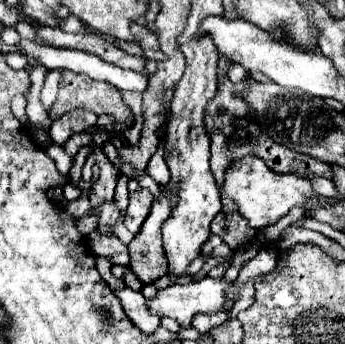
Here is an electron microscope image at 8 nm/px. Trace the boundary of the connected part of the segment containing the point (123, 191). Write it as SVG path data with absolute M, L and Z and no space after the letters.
M123 174L119 178L115 188L115 200L120 211L125 211L129 204L127 188L128 181L129 178Z

